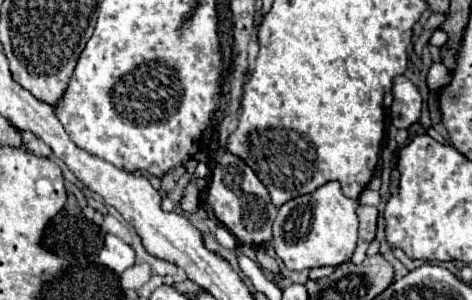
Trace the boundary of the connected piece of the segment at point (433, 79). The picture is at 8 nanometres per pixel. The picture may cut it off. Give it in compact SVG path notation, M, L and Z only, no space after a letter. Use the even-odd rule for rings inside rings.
M433 64L427 76L427 84L431 90L439 90L443 86L447 86L447 82L451 82L451 72L443 66L443 64Z

